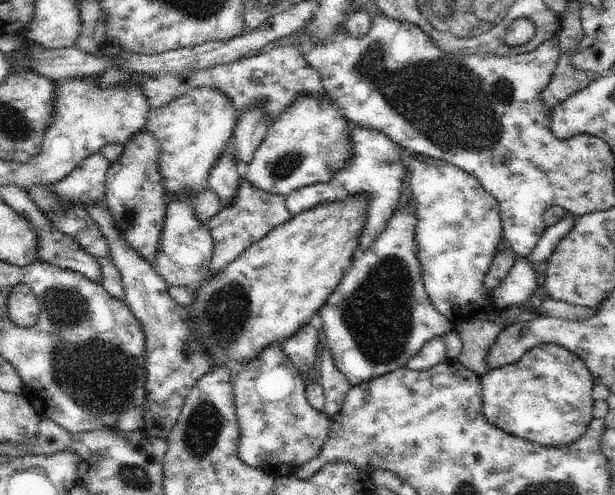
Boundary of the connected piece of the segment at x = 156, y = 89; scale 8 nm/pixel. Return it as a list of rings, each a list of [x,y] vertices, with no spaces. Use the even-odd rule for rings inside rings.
[[[296,43],[281,45],[264,54],[242,56],[236,61],[208,66],[204,69],[184,70],[177,74],[158,72],[155,76],[146,74],[143,85],[139,86],[154,109],[167,106],[192,88],[204,86],[212,86],[227,93],[235,105],[237,117],[247,110],[249,105],[264,99],[267,101],[265,108],[271,117],[271,123],[296,99],[299,93],[324,91],[320,72],[307,62]]]

